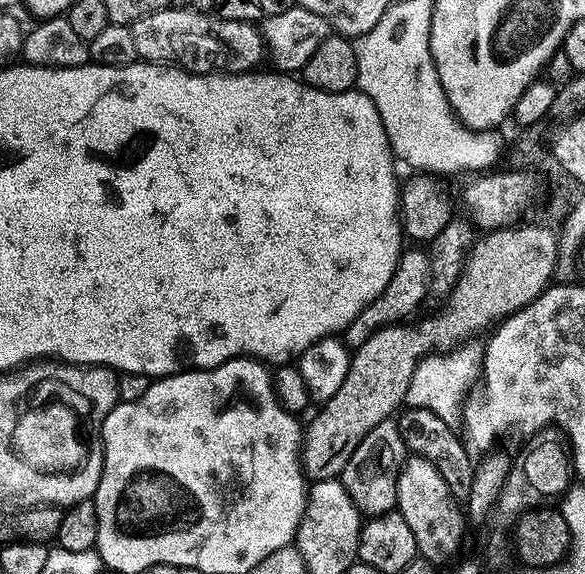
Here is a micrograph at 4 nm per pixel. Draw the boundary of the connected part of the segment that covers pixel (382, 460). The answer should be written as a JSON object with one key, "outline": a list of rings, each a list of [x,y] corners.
{"outline":[[[389,418],[378,422],[378,426],[374,426],[374,430],[370,430],[366,438],[362,438],[358,450],[350,454],[350,462],[346,462],[343,472],[338,477],[350,494],[356,509],[368,518],[381,516],[396,508],[398,478],[402,464],[399,459],[396,461],[396,448],[388,440],[399,441],[402,432],[397,421],[396,424],[394,421],[395,419]]]}

